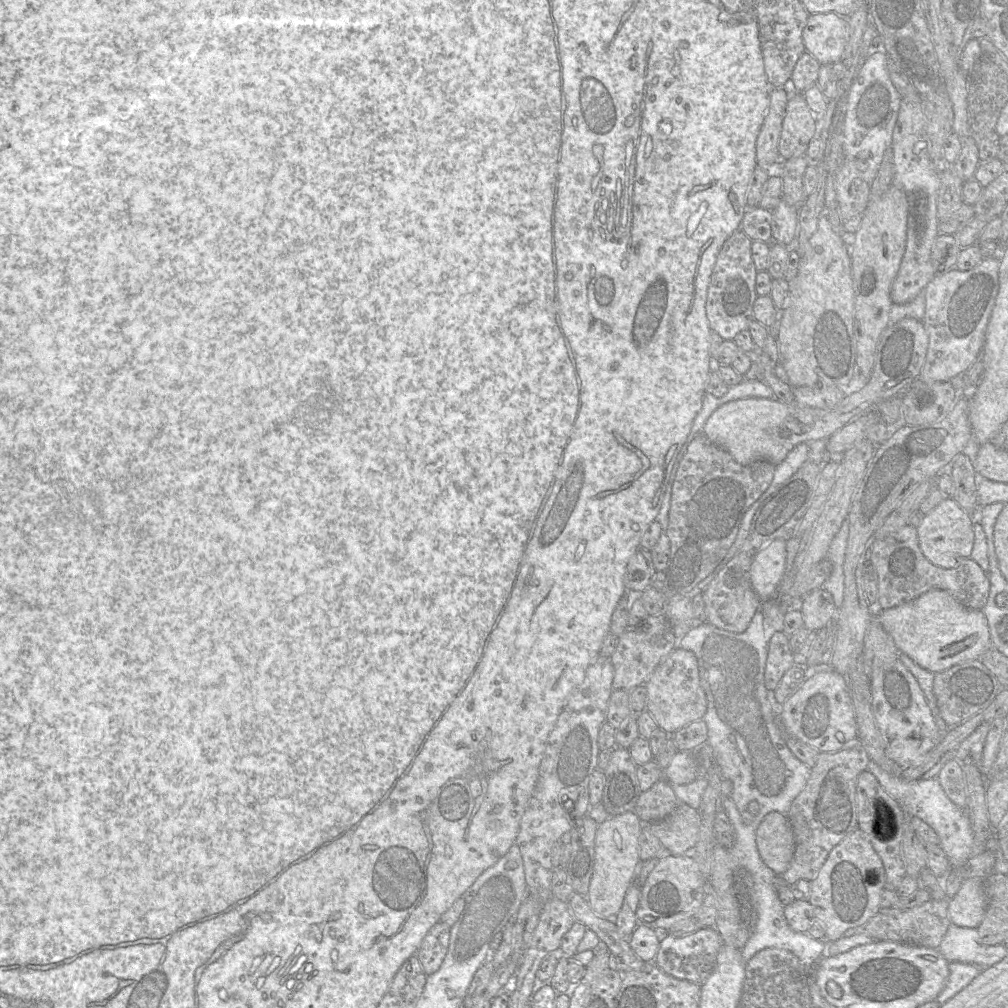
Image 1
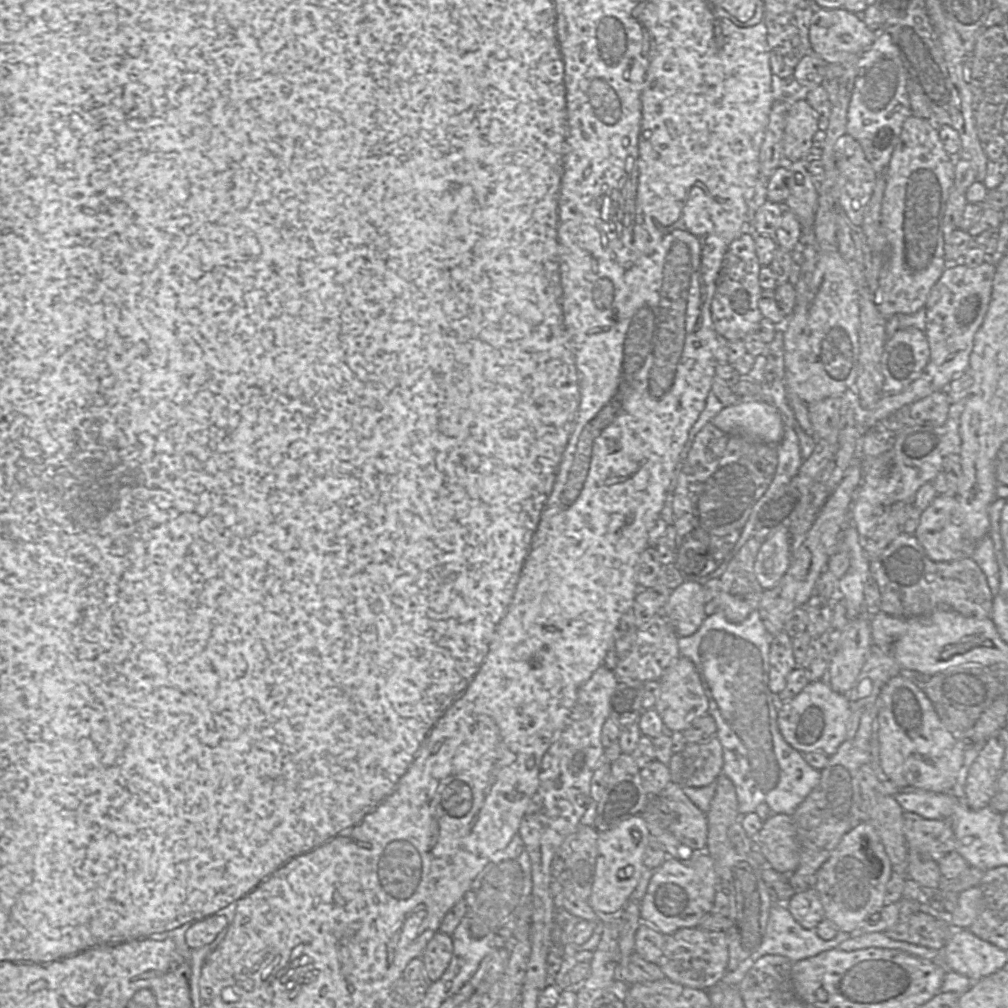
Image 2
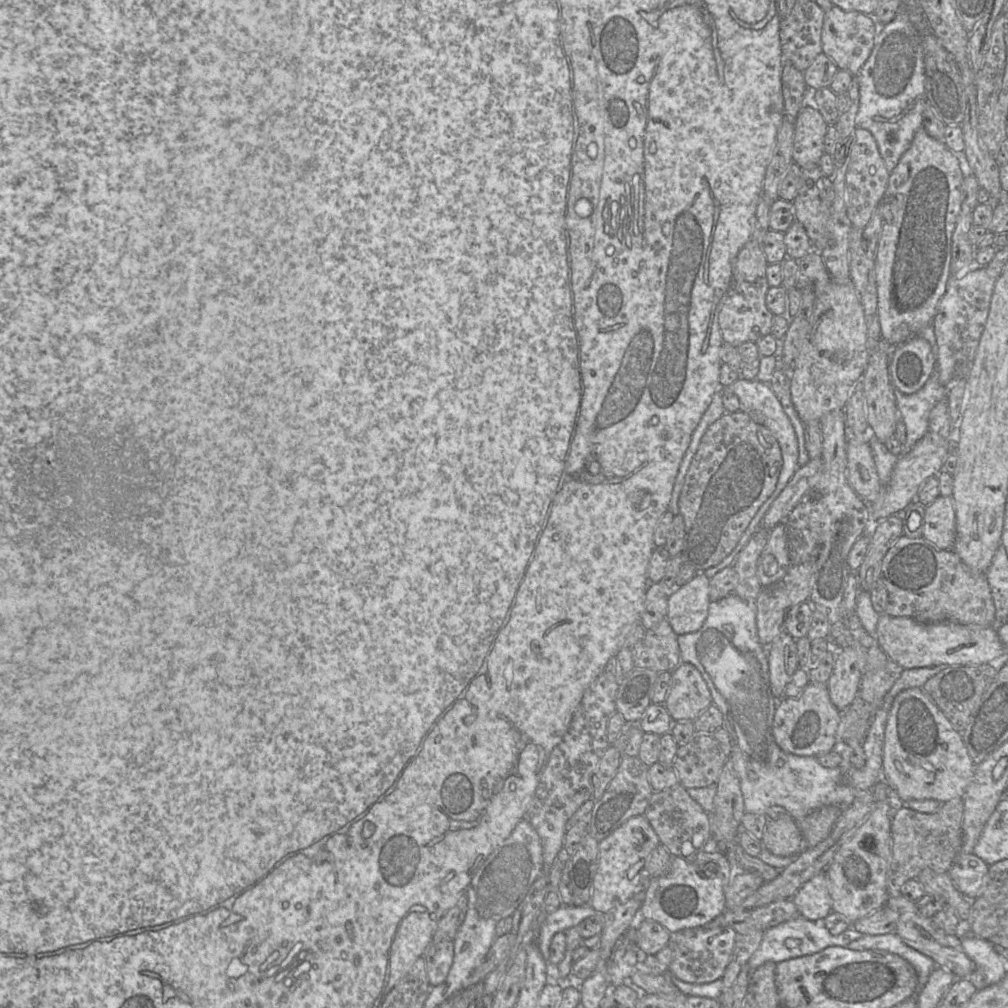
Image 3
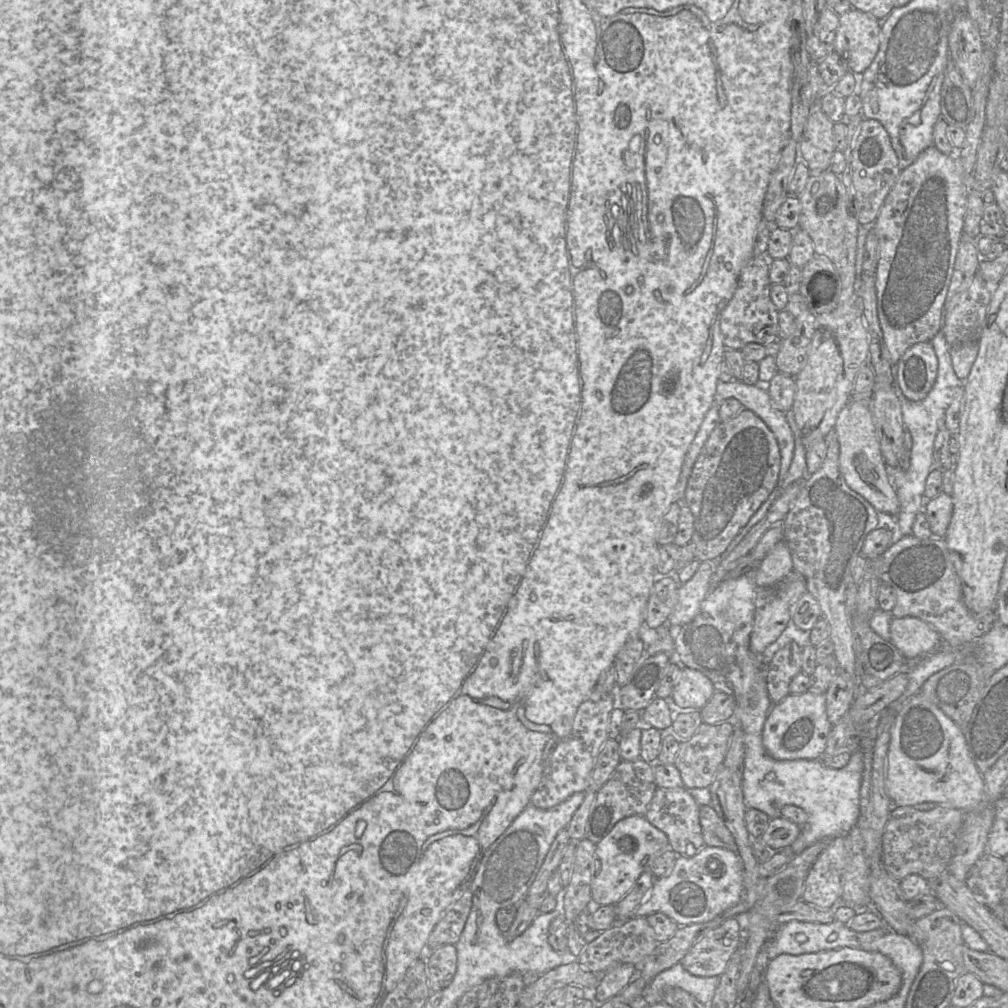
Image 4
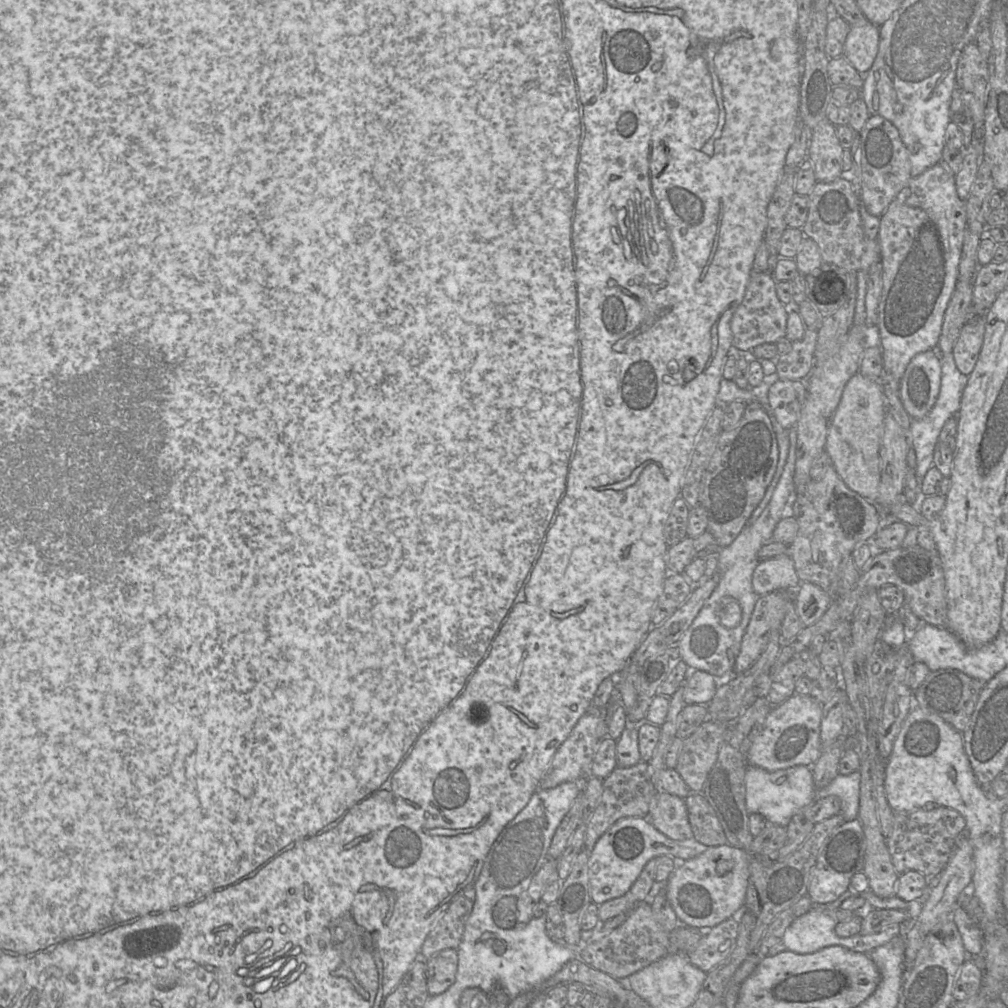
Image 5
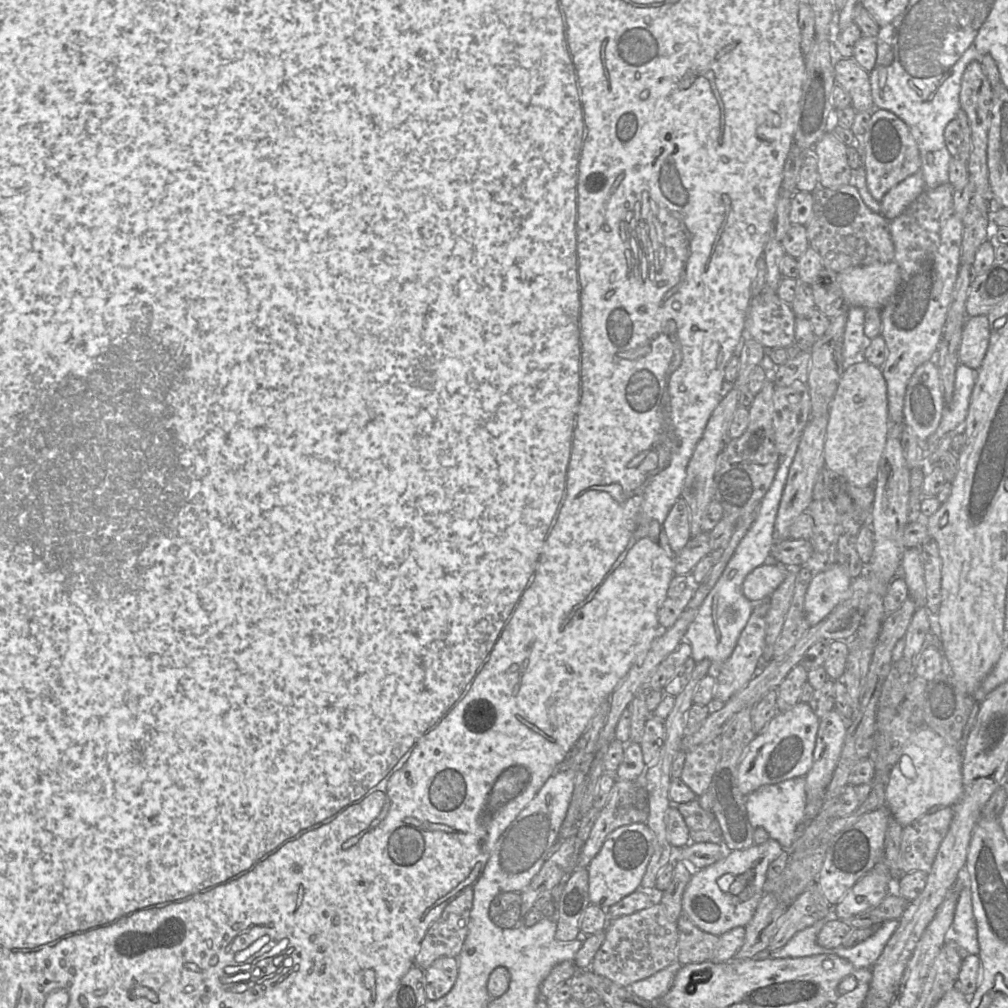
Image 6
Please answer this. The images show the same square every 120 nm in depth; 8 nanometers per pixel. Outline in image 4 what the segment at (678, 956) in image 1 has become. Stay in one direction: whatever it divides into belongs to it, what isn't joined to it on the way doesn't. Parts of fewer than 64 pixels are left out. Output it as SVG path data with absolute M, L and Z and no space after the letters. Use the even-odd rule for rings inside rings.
M728 918L698 940L680 963L693 975L720 977L740 947L742 933L743 921Z

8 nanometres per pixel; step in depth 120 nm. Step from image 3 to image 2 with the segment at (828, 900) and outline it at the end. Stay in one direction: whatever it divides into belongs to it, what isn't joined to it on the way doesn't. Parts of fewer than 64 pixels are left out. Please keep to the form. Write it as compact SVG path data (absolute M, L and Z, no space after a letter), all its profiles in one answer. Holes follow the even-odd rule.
M814 887L795 893L785 905L794 919L805 929L816 929L825 918L823 905Z

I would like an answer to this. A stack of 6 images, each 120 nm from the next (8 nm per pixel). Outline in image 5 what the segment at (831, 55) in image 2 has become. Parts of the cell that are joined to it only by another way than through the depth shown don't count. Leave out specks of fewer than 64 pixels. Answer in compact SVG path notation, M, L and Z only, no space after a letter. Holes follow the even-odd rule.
M870 21L861 26L851 26L844 43L843 55L860 73L867 74L879 49L879 29Z

